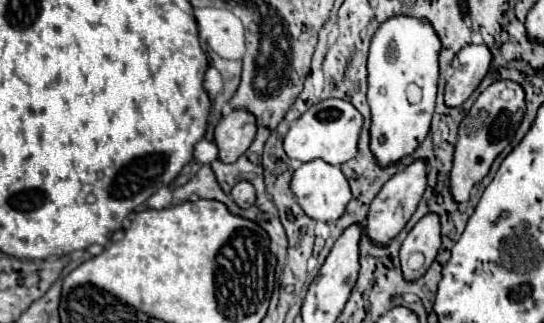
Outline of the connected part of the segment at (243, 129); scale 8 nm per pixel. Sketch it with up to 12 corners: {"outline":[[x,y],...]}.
{"outline":[[233,109],[215,127],[223,163],[237,161],[253,143],[257,119]]}

